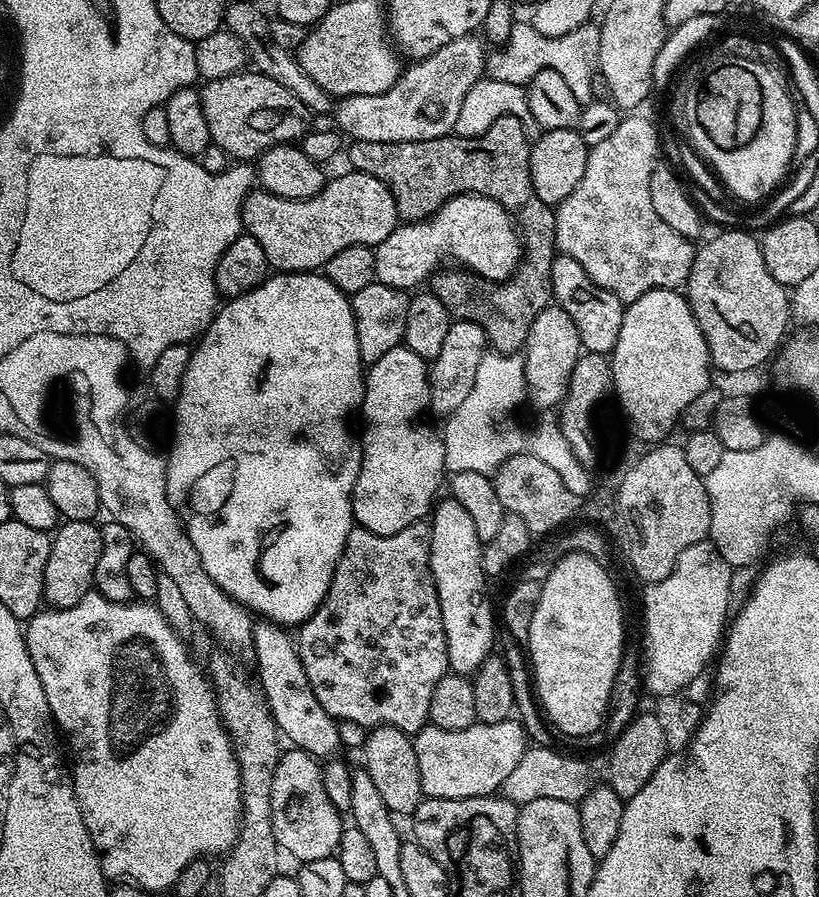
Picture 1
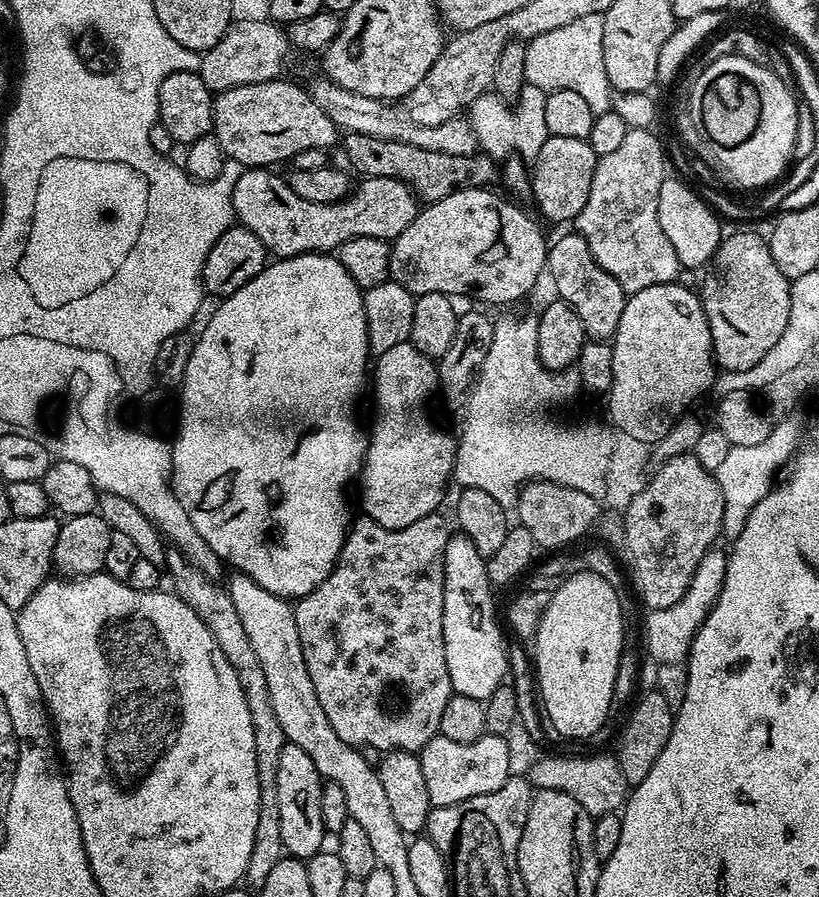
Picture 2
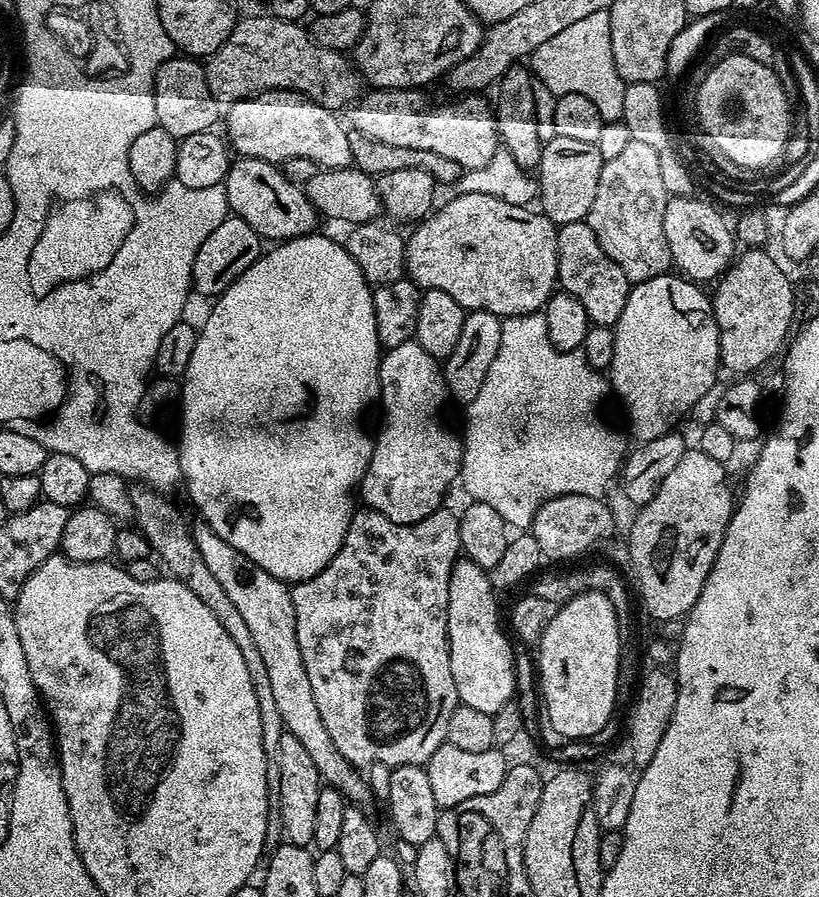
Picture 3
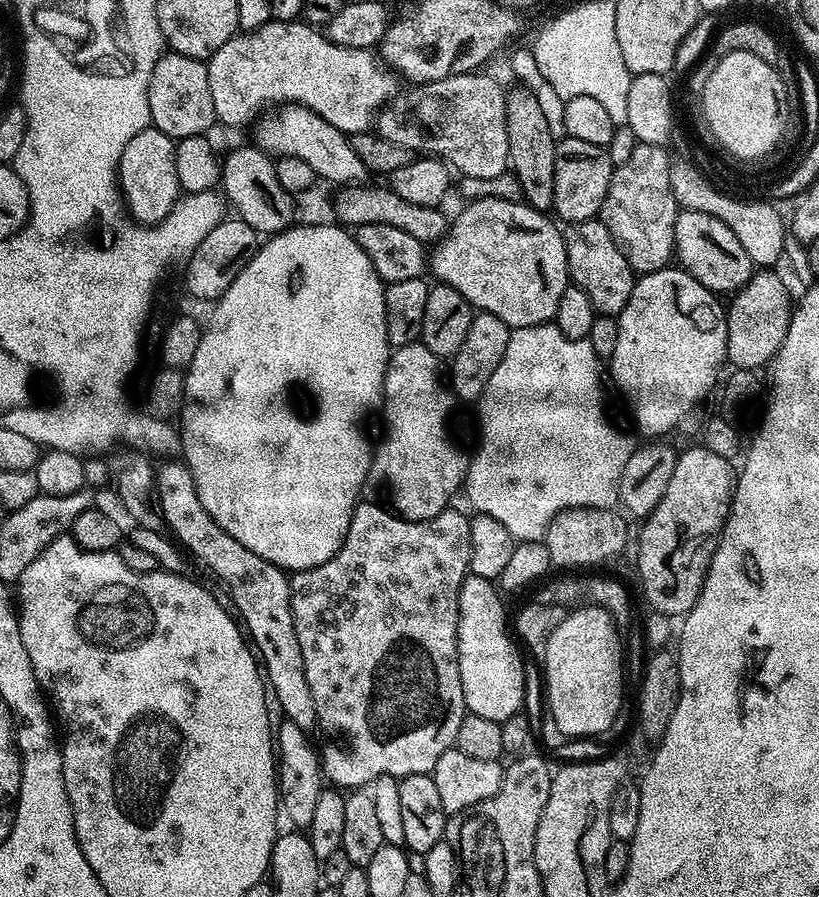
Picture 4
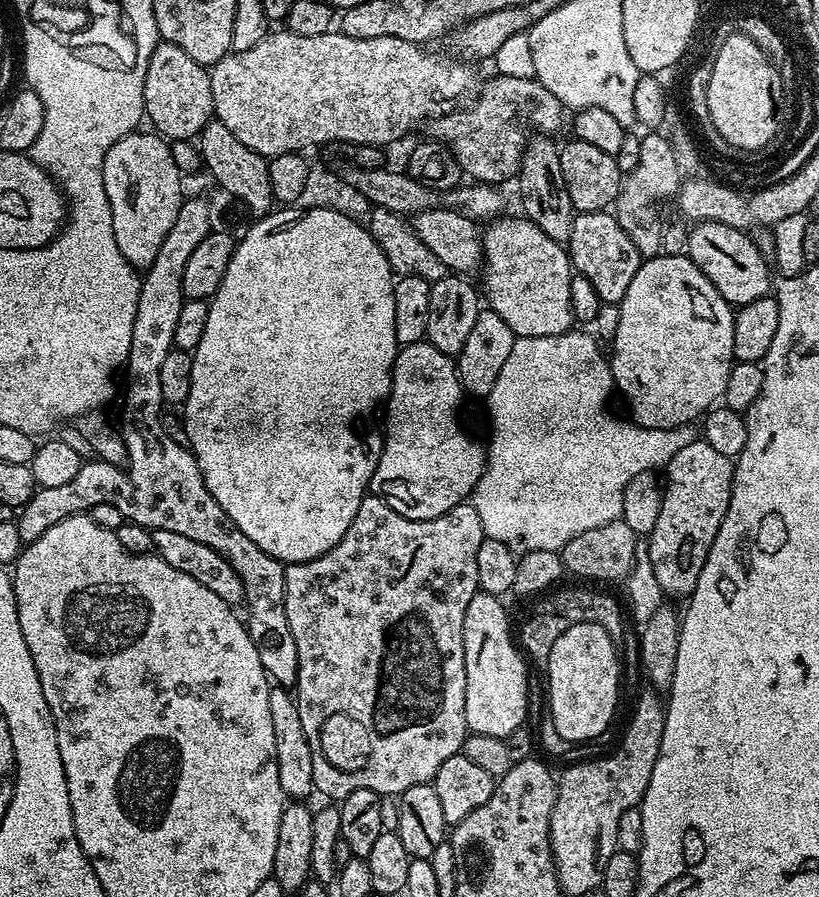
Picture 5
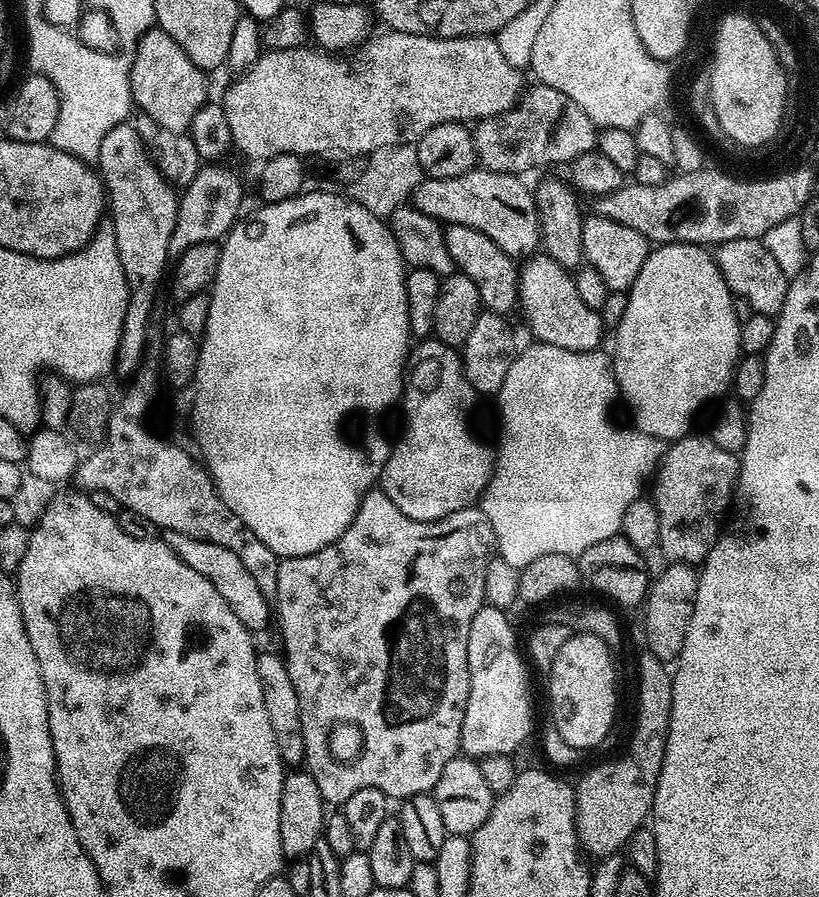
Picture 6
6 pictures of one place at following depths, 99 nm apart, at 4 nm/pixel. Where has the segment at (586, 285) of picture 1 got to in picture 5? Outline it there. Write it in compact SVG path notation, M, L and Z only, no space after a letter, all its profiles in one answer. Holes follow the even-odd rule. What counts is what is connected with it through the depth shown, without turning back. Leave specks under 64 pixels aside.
M608 210L576 212L566 251L575 275L587 278L594 290L598 290L600 301L606 304L619 304L626 290L630 290L630 282L634 282L634 274L638 274L642 263L638 246L630 242L630 234L618 226L615 215Z

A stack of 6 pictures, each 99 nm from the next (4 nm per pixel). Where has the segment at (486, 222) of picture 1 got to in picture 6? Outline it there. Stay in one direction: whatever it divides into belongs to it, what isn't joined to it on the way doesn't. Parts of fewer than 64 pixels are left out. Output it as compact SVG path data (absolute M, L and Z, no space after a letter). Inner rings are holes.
M536 254L531 258L525 259L523 263L519 265L518 275L520 278L520 285L518 286L518 312L524 315L524 320L528 323L528 328L533 332L535 339L542 344L549 344L550 346L562 346L562 350L574 350L575 352L594 352L601 347L600 339L606 335L606 329L604 326L604 321L601 320L599 311L590 306L586 306L586 302L582 302L582 298L578 295L578 289L574 286L572 277L570 275L569 269L563 268L558 262L554 261L545 254Z

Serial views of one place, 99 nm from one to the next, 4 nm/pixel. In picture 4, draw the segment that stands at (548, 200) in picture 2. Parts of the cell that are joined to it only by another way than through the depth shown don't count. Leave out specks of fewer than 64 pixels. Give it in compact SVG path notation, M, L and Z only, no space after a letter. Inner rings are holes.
M569 135L557 139L555 143L552 204L554 212L564 219L565 225L597 219L606 198L606 190L610 190L610 178L614 171L607 147L599 148L594 146L594 142L582 142L582 138Z

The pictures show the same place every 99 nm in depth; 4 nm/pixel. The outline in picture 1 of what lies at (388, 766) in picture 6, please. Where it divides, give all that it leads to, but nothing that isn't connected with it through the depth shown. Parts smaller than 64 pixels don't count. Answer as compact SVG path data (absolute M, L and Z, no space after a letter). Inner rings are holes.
M424 522L406 526L406 530L398 530L398 534L390 534L389 536L379 536L373 532L367 532L365 528L353 527L351 534L346 538L344 552L340 555L340 560L336 564L328 593L325 594L324 600L316 609L316 613L299 625L298 651L302 666L306 670L306 678L310 678L310 686L314 690L318 702L322 702L322 710L326 710L331 716L336 717L337 721L349 720L355 724L363 724L365 729L368 730L381 724L389 724L409 734L419 732L421 728L429 723L430 698L434 694L434 686L450 672L446 634L442 626L442 610L440 609L436 587L432 581L430 562L428 561L431 533L431 527Z

